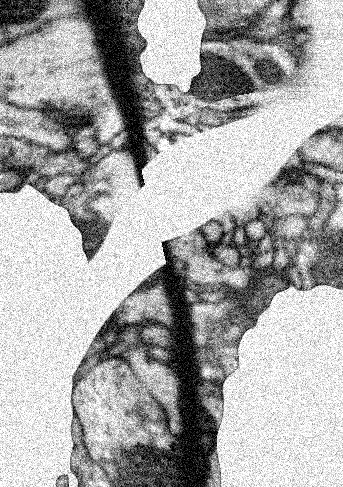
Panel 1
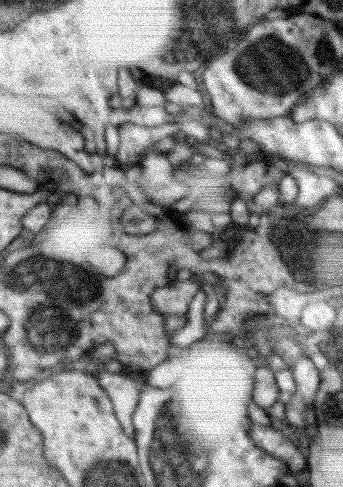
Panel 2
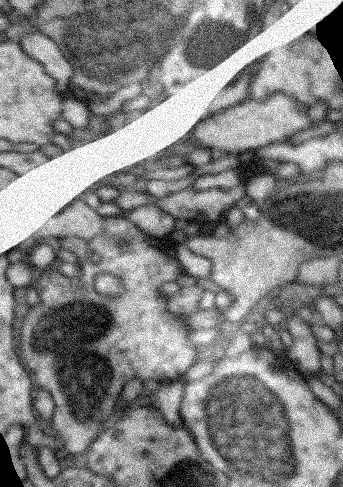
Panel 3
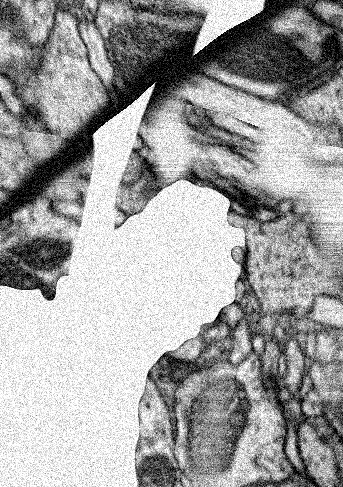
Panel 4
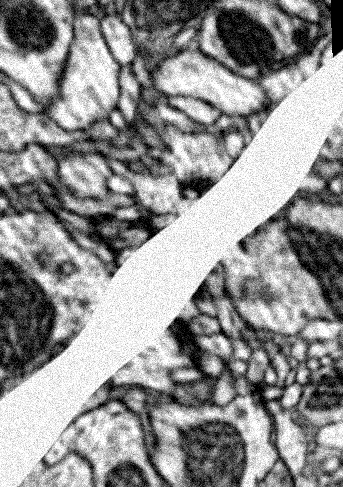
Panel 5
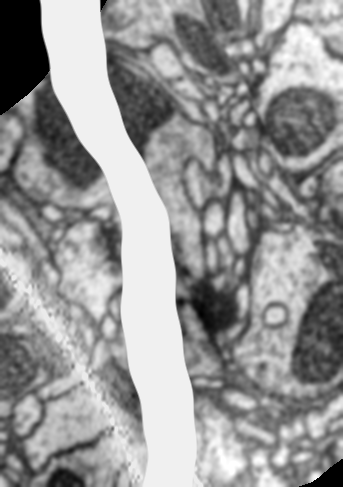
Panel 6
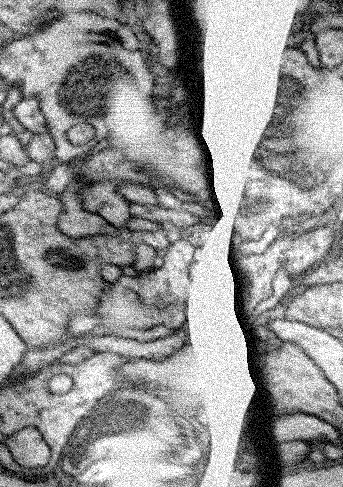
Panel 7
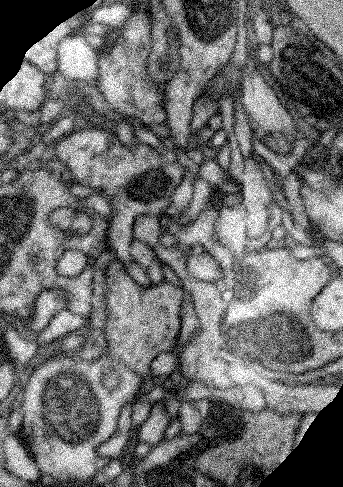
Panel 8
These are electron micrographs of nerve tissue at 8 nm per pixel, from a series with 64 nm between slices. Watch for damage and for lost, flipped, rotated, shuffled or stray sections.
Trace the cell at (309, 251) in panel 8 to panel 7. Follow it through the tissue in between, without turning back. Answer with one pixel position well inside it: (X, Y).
(80, 324)

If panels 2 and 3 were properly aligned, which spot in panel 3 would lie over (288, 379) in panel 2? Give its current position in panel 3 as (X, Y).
(319, 329)

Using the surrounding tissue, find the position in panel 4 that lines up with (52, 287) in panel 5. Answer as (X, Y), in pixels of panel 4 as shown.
(51, 276)

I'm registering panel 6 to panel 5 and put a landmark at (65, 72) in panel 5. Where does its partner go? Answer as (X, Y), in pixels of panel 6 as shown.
(81, 450)

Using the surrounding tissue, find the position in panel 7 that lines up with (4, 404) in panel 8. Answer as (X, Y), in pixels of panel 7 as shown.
(148, 42)

